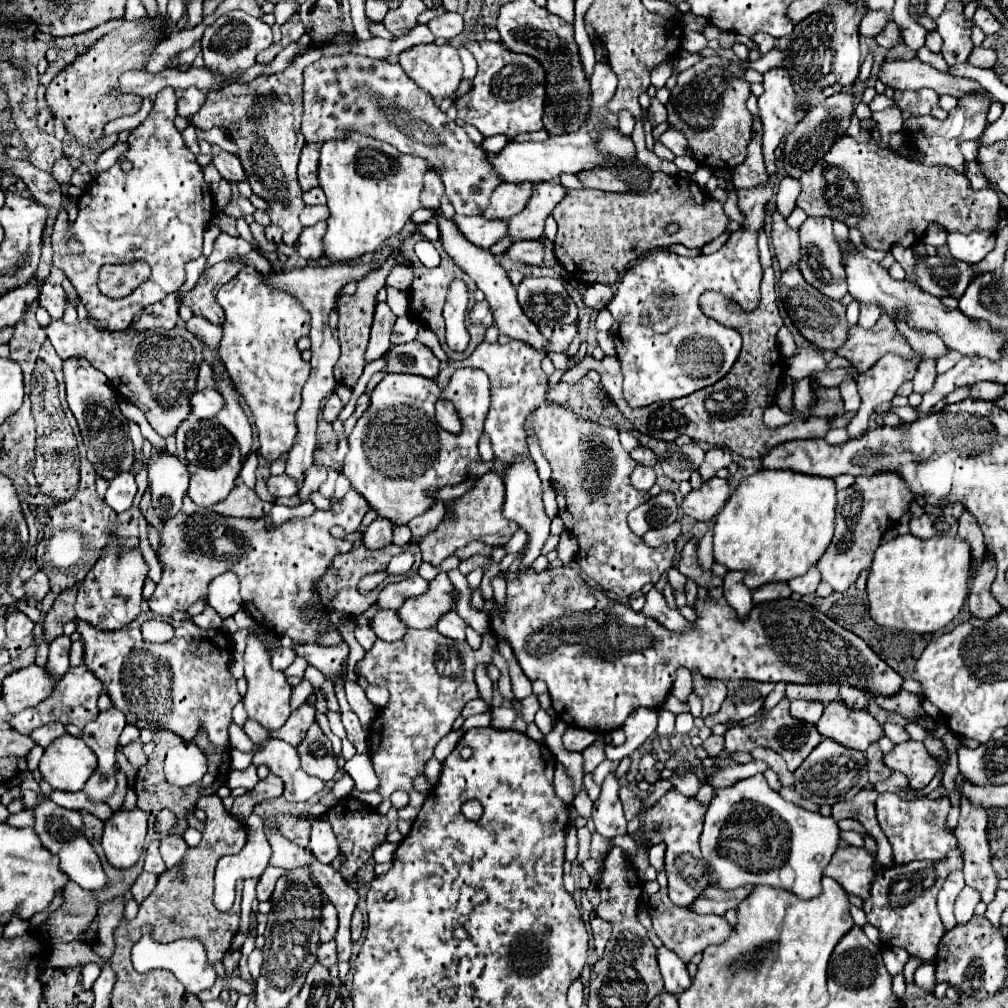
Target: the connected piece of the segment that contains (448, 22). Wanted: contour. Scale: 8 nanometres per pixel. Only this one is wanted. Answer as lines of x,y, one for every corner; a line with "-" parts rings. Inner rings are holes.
446,12
444,16
438,16
438,18
432,18
428,22
428,28
434,36
442,36
444,40
452,40
454,36
458,36
464,28
464,20
460,14
456,12

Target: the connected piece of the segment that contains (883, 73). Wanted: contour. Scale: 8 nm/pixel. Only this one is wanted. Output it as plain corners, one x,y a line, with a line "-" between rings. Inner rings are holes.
918,58
884,60
880,64
878,78
880,78
880,82
884,82
886,86
896,88
896,90
932,88
938,94
950,94
956,98
960,98
968,92
980,92
980,94
988,96
988,92
984,92
978,82
974,82
970,78
956,78
946,72
940,72
934,66
920,62

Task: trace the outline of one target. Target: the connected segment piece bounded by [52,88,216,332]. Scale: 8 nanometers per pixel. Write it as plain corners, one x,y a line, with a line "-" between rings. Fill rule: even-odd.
164,88
158,92
148,118
128,136
128,150
122,160
134,164
132,172
122,172
120,162
116,162
78,198
76,222
68,226
66,212
62,212
54,224
54,266
70,278
90,316
108,322
110,332
126,330
142,308
164,300
184,284
184,266
202,254
202,234
216,212
212,190
204,182
196,156
186,148
182,134
176,130
174,118
176,94
172,88
-
70,234
82,244
82,254
66,252
66,238
-
138,258
150,264
150,278
126,298
106,298
98,290
100,268
104,264
128,264

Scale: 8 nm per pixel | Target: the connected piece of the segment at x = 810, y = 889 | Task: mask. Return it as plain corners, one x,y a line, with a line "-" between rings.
762,774
740,780
730,788
718,788
716,798
710,802
706,812
704,830
700,836
700,850
708,862
710,884
722,890
734,890
740,886
772,886
790,890
796,896
810,900
822,894
822,872
828,866
832,854
838,850
840,828
832,816
822,816
818,812
808,812
792,802
786,802
778,792
774,792

